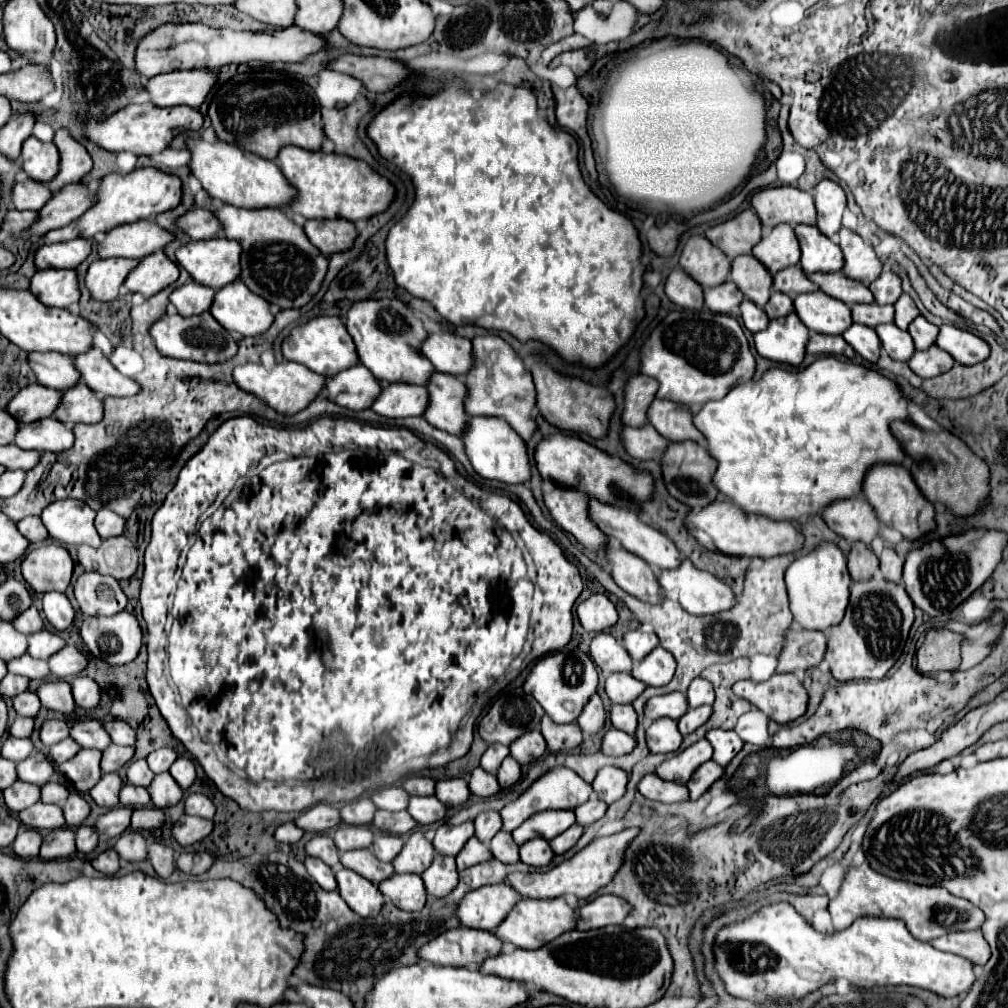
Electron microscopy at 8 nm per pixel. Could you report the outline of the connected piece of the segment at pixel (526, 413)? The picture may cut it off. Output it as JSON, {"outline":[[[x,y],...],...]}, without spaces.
{"outline":[[[477,335],[473,343],[473,365],[463,375],[467,383],[465,395],[465,413],[467,415],[489,415],[505,419],[521,439],[529,439],[535,421],[531,409],[535,407],[535,387],[531,373],[525,369],[521,357],[499,337],[499,335]]]}

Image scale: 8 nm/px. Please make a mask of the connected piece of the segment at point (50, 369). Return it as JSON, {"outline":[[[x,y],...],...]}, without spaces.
{"outline":[[[33,351],[29,353],[29,367],[37,377],[37,383],[43,387],[59,389],[73,385],[79,381],[77,371],[73,371],[73,357],[55,353],[55,351]]]}

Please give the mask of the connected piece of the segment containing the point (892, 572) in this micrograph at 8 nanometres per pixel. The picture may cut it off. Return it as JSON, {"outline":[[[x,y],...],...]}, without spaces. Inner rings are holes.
{"outline":[[[853,543],[851,551],[847,553],[847,561],[849,561],[849,573],[855,579],[851,585],[851,601],[843,621],[829,629],[829,647],[825,659],[829,661],[831,673],[837,681],[881,679],[903,653],[903,645],[915,621],[913,613],[915,607],[903,583],[891,583],[891,581],[901,581],[903,559],[895,553],[893,547],[885,547],[877,559],[875,553],[865,543]],[[879,561],[885,579],[873,577],[877,573]]]}

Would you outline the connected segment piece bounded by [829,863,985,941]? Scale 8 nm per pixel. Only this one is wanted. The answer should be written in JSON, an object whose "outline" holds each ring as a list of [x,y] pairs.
{"outline":[[[869,863],[849,867],[845,871],[843,883],[837,891],[837,897],[829,901],[829,911],[833,917],[835,929],[849,927],[855,919],[863,915],[875,915],[875,917],[897,917],[905,921],[907,929],[919,939],[919,941],[931,941],[951,931],[969,931],[977,929],[983,923],[983,911],[977,909],[967,899],[955,897],[943,887],[925,887],[915,885],[909,881],[891,879],[887,875],[881,875],[869,867]]]}

